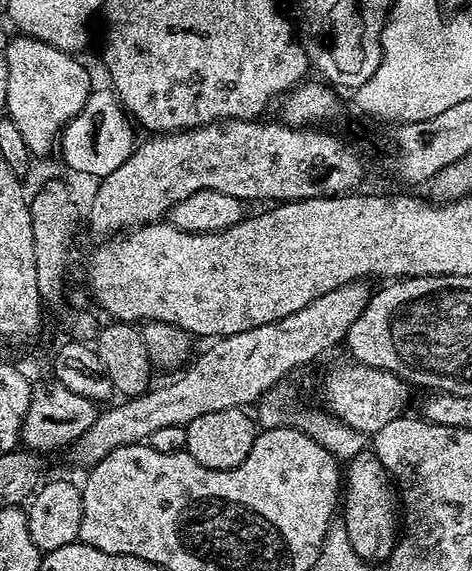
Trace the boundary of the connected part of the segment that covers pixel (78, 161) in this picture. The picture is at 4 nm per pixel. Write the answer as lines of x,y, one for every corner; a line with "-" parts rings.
95,88
84,107
62,128
60,138
60,161
67,170
84,171
98,178
112,175
128,155
132,155
136,144
135,122
122,105
113,88

